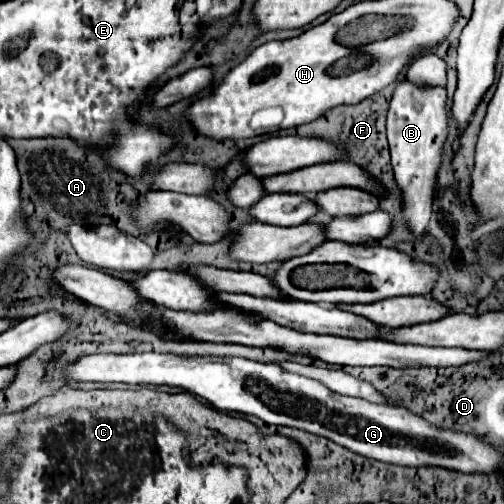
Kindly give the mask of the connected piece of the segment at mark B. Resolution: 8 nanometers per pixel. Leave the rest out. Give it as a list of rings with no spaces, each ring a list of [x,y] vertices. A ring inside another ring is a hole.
[[[400,82],[390,100],[388,144],[392,154],[392,168],[398,186],[406,198],[406,222],[416,234],[424,234],[434,202],[434,180],[442,162],[442,148],[448,136],[448,110],[444,88],[416,88],[410,82]]]

